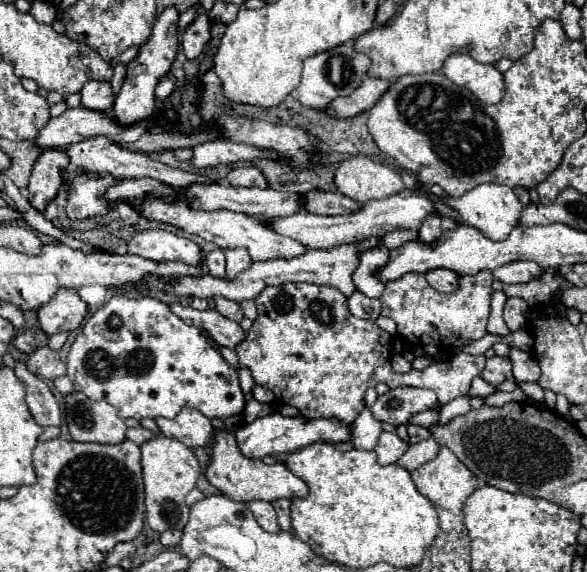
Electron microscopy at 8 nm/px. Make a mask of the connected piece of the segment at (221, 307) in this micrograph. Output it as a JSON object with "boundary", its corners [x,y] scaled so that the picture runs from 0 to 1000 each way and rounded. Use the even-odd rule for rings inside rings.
{"boundary":[[[366,523],[366,530],[370,530],[370,544],[376,547],[376,551],[383,551],[387,558],[397,558],[397,561],[411,561],[414,558],[414,547],[411,547],[411,540],[407,540],[407,530],[397,530],[397,526],[390,526],[390,523]]]}

